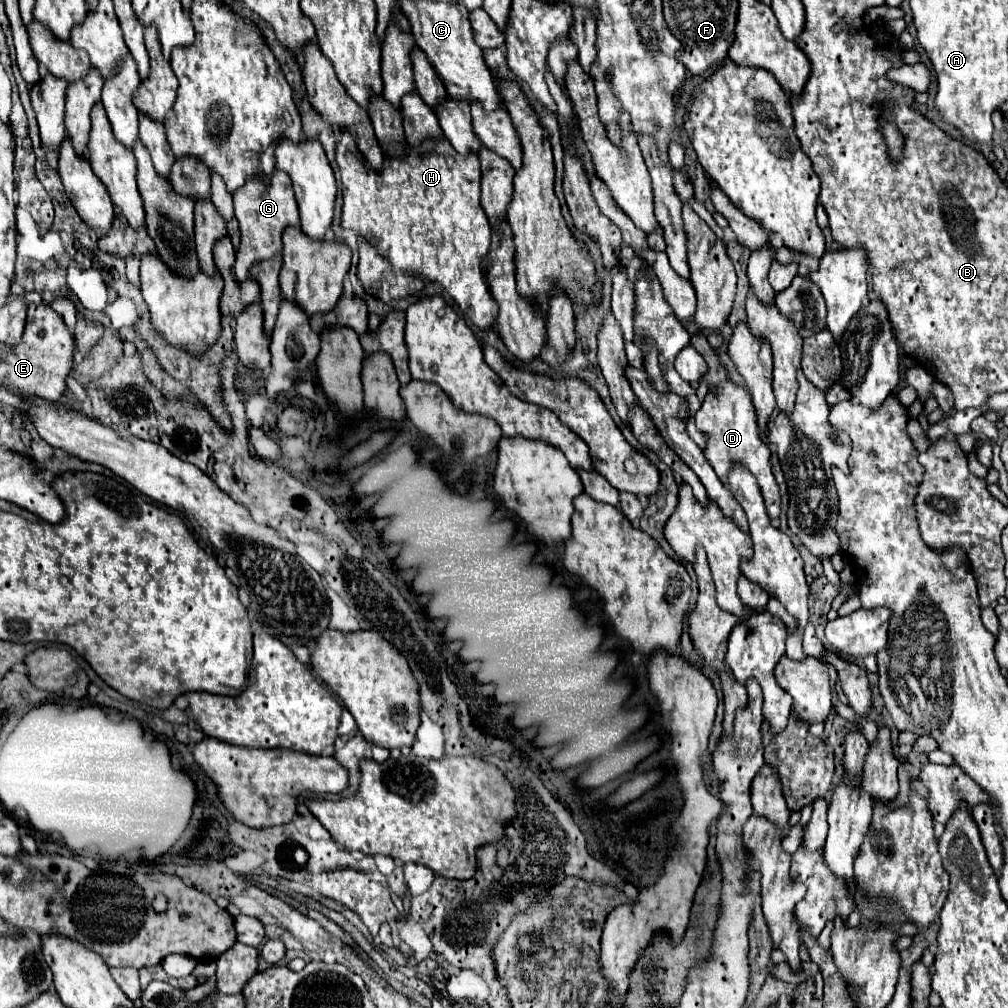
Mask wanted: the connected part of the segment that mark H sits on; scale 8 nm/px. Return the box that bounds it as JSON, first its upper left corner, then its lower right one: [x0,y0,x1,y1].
[337,130,499,330]

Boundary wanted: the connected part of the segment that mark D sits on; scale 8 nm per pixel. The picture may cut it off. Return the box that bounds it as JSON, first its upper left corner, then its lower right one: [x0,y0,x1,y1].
[695,382,781,518]

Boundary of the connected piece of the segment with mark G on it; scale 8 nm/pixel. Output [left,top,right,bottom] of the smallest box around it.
[233,170,301,282]

